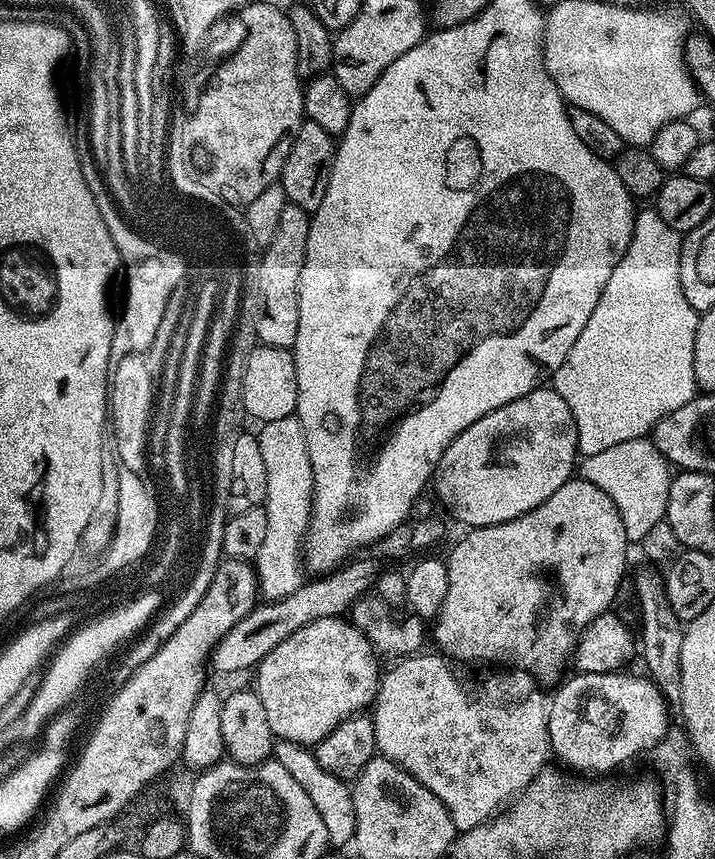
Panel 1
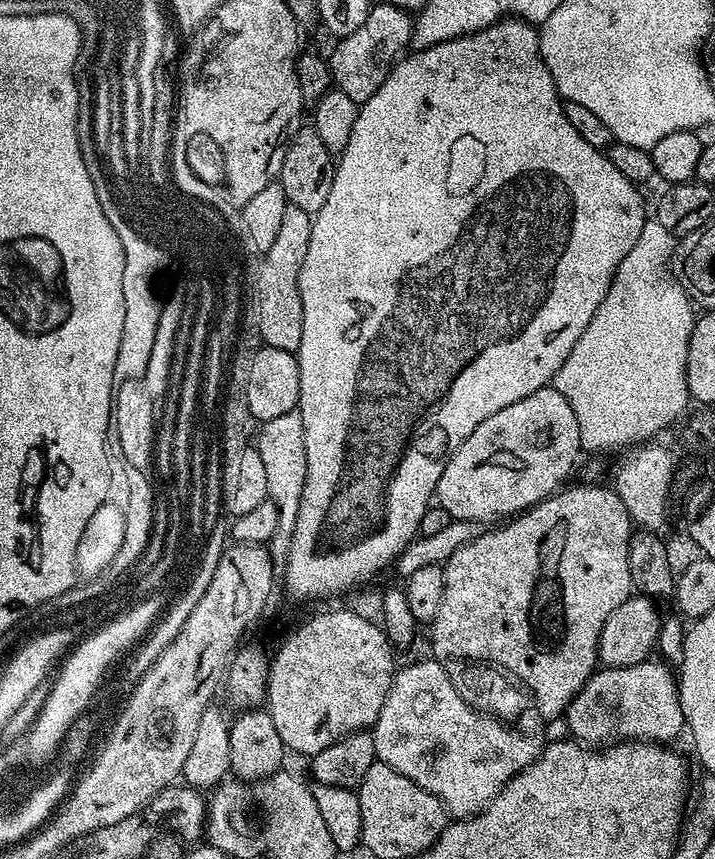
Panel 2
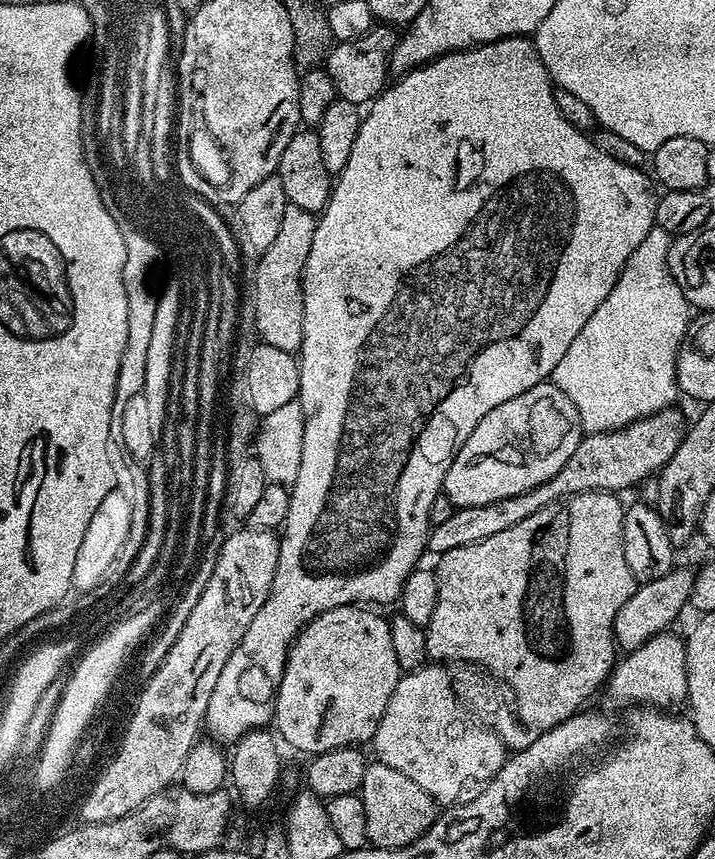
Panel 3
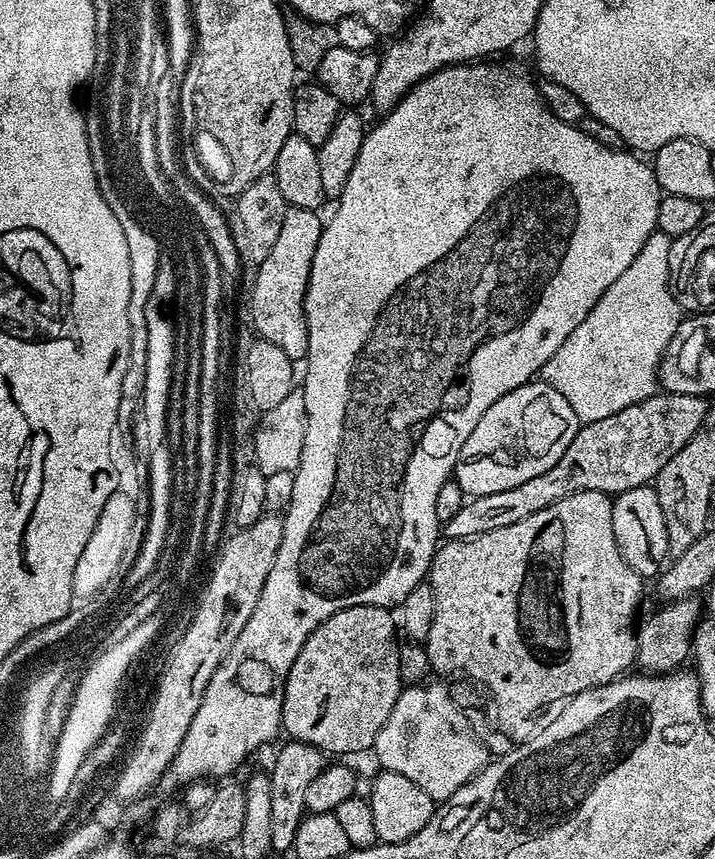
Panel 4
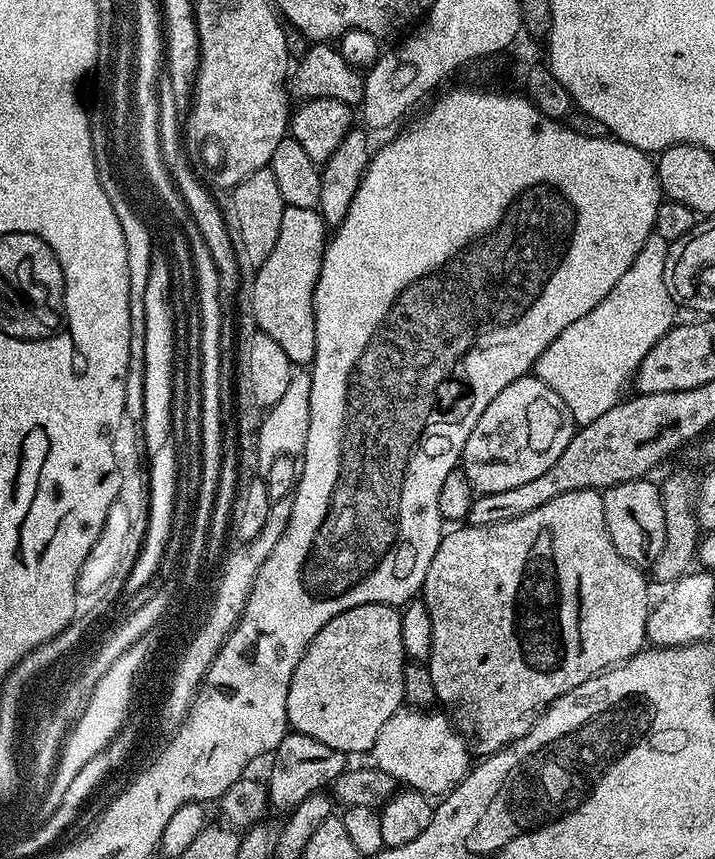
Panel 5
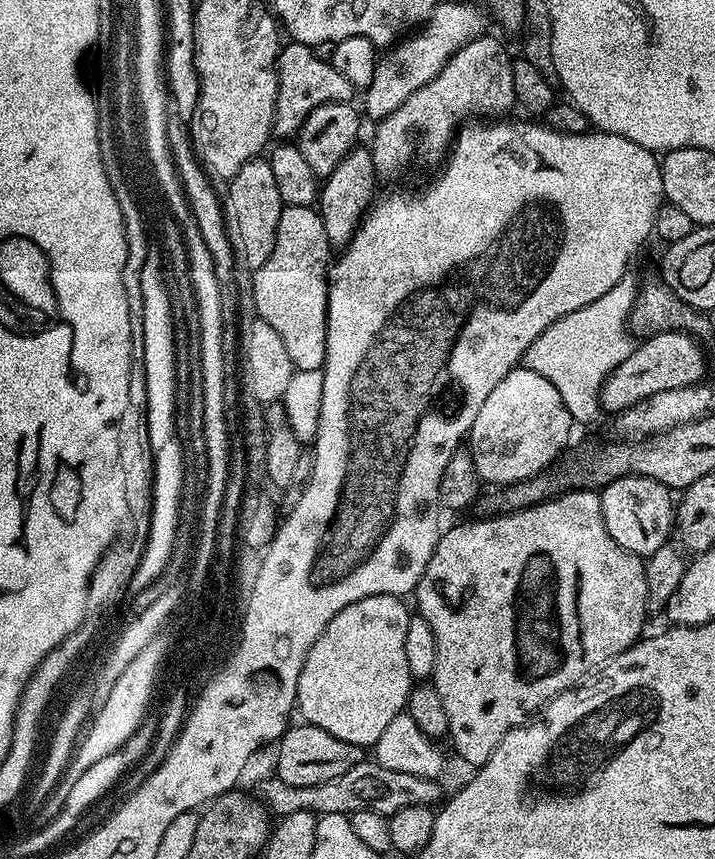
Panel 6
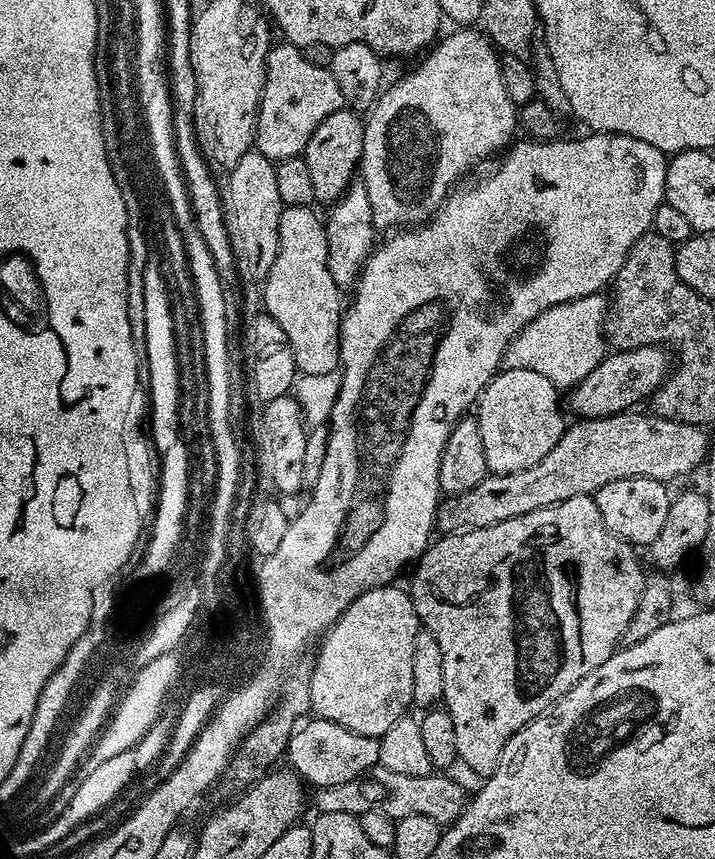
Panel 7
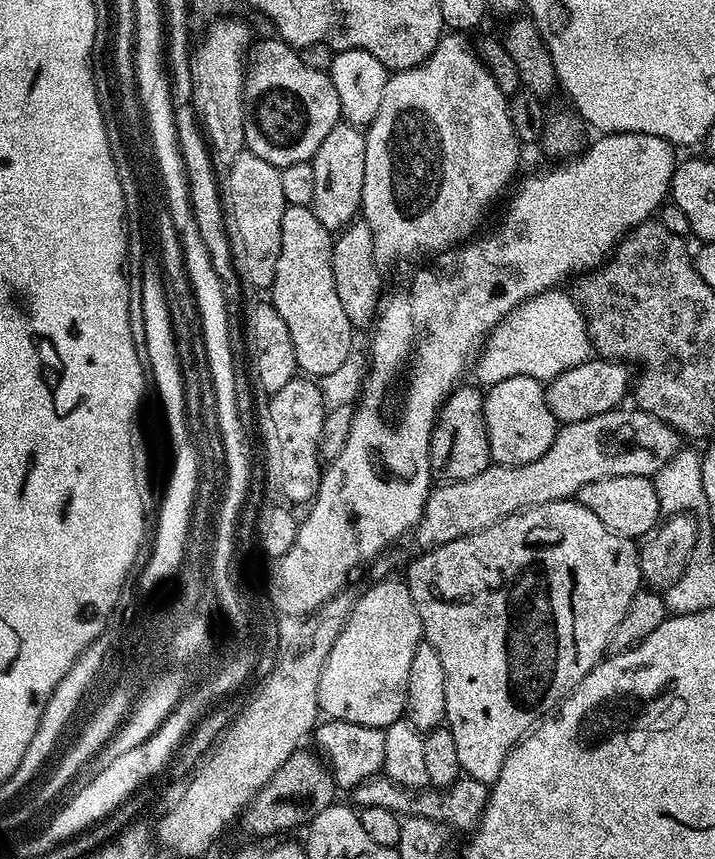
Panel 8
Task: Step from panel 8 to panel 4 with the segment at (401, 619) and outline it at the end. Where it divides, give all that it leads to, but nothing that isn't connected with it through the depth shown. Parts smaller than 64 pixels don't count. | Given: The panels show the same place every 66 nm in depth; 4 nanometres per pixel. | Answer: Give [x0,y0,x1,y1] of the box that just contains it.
[282,606,402,754]

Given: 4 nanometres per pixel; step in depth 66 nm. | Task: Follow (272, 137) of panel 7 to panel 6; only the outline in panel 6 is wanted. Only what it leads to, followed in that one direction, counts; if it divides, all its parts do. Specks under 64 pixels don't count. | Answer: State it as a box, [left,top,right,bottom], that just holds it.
[274,42,354,138]

